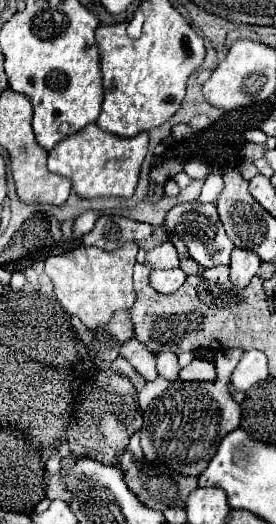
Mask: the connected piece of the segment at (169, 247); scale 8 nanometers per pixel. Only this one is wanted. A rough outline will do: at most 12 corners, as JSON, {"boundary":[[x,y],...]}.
{"boundary":[[170,240],[146,256],[150,268],[178,268],[178,252]]}

